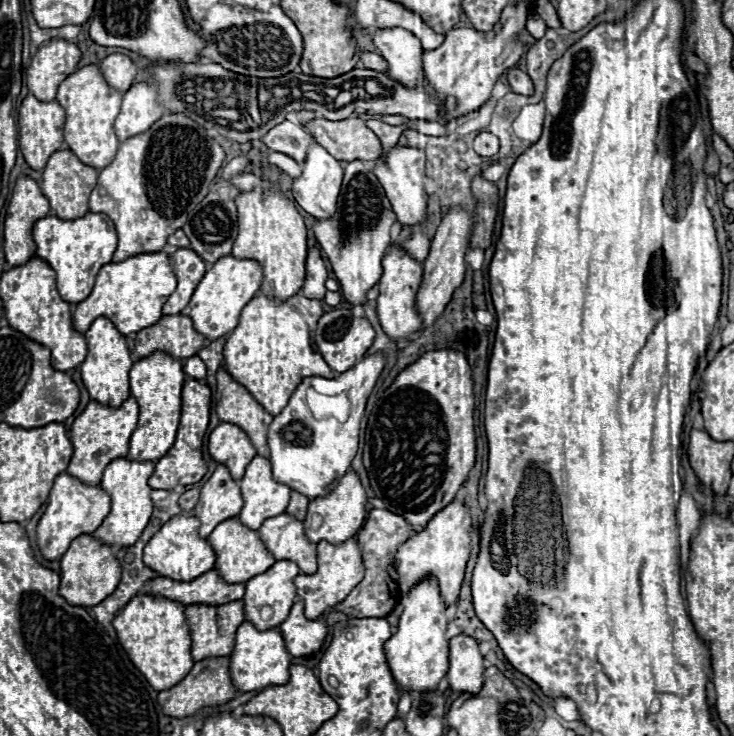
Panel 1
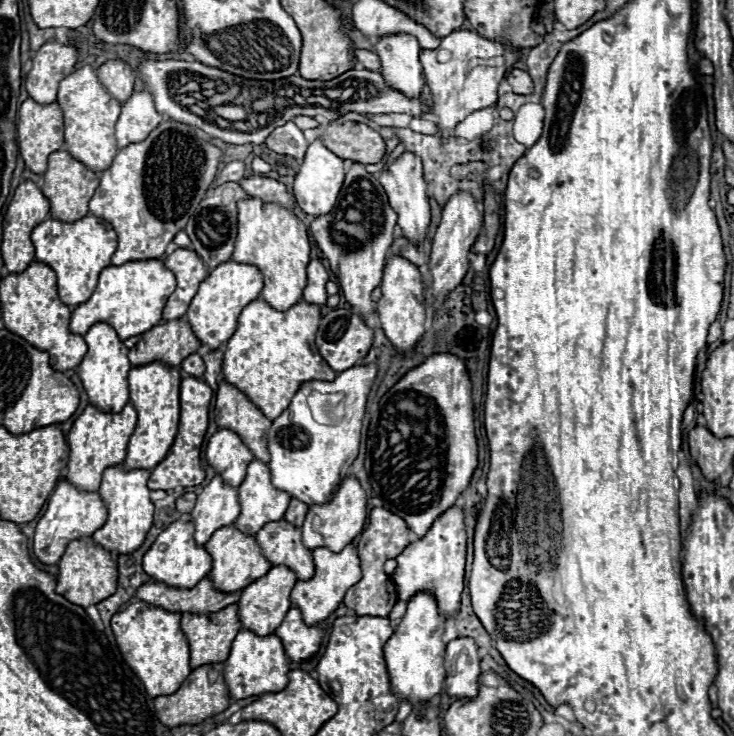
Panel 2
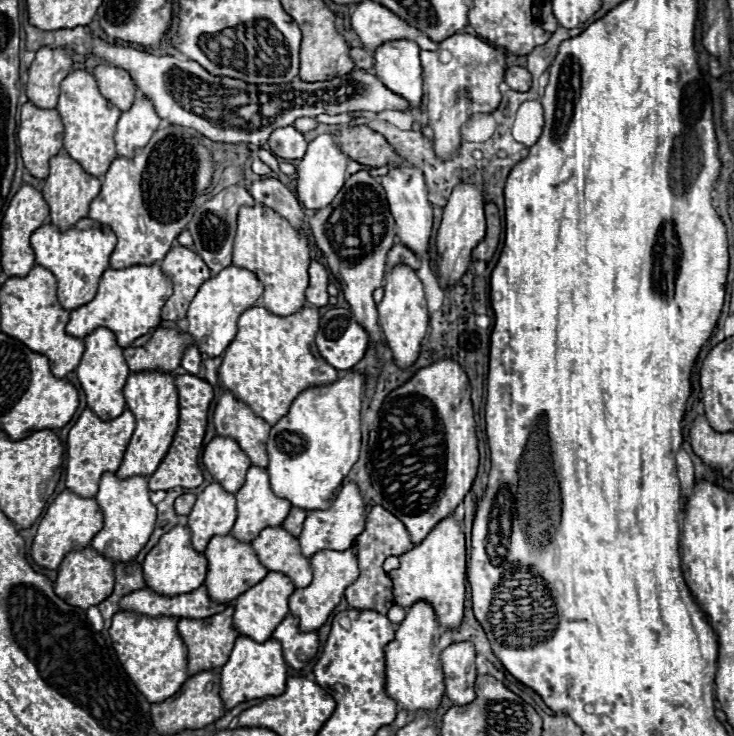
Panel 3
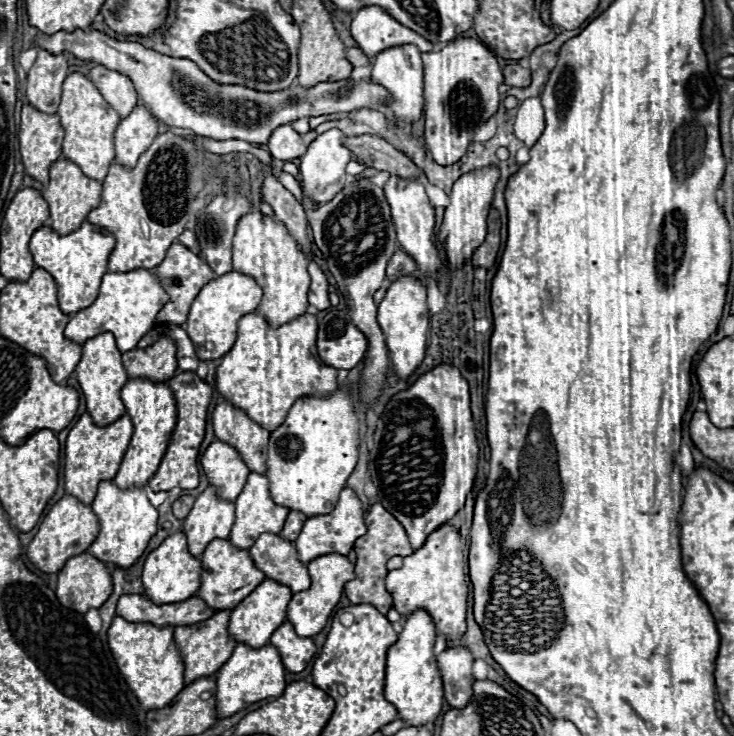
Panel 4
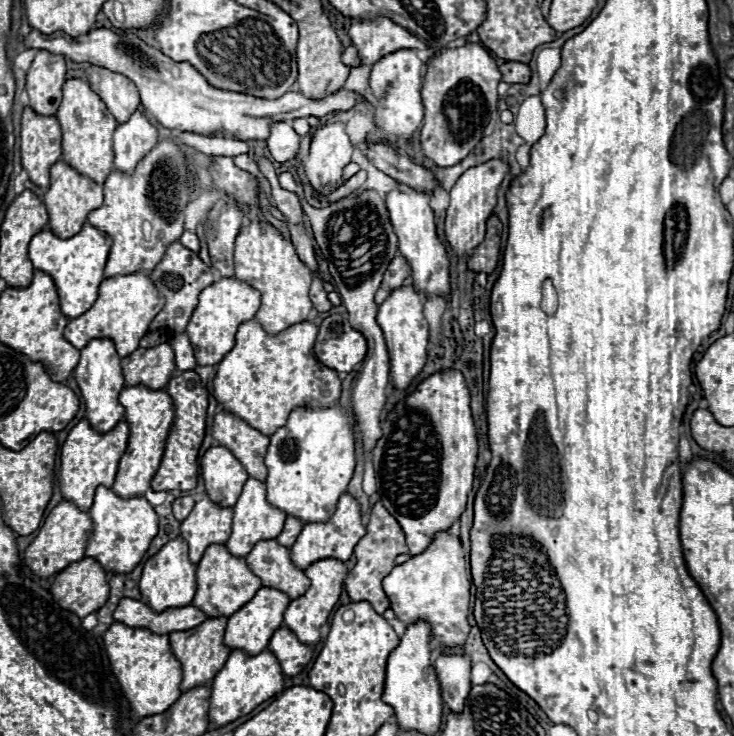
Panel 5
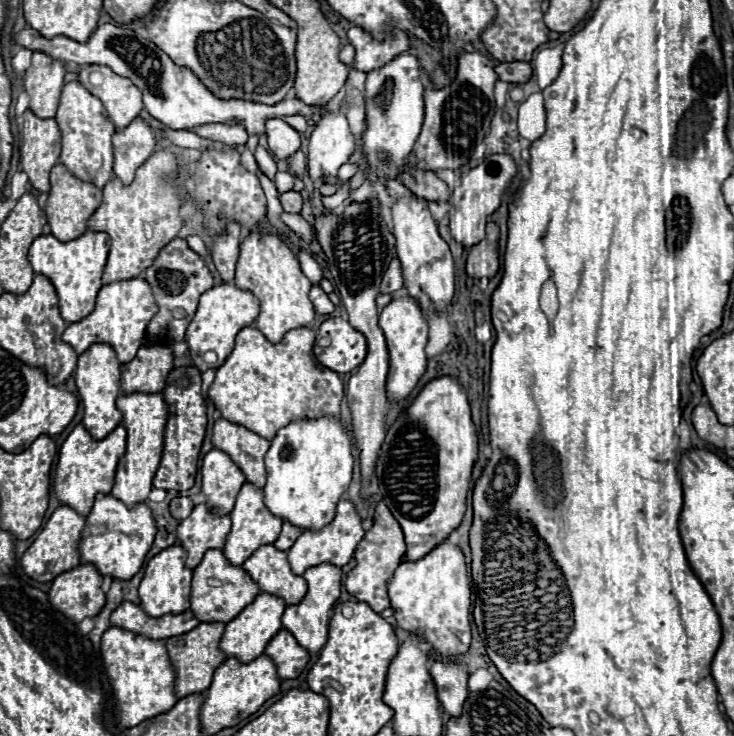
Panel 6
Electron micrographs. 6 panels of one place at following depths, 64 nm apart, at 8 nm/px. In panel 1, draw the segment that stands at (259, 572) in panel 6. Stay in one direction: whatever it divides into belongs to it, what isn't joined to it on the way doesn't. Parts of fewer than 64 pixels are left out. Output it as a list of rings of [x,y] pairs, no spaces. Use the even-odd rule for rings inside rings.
[[[284,512],[280,516],[266,518],[260,526],[260,536],[276,560],[296,562],[302,574],[316,572],[316,544],[308,540],[304,524],[294,516]]]

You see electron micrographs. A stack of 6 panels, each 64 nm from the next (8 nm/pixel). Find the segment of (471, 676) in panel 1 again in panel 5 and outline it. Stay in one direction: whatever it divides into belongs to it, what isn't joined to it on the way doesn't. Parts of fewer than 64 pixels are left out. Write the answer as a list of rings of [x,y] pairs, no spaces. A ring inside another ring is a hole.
[[[442,654],[434,662],[442,698],[448,704],[450,710],[460,712],[464,708],[464,702],[470,694],[470,658],[466,654]]]

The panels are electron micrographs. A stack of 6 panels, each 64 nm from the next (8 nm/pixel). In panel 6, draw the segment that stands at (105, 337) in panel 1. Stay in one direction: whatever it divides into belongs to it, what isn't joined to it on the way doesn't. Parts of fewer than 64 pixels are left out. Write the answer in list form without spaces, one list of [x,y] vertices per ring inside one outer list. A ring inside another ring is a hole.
[[[92,344],[86,352],[80,354],[78,366],[74,372],[74,380],[80,392],[80,398],[84,402],[84,426],[86,430],[96,438],[106,438],[116,426],[122,422],[122,412],[116,408],[116,398],[122,394],[120,388],[120,362],[116,358],[116,352],[108,344]]]

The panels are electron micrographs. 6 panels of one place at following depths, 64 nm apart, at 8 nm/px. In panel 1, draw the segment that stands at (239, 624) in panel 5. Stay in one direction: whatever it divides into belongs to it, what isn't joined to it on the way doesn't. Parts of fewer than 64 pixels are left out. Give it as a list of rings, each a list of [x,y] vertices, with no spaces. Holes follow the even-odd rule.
[[[278,560],[274,562],[264,574],[258,574],[254,578],[250,578],[246,582],[246,594],[244,594],[244,614],[246,614],[246,620],[252,622],[258,630],[268,630],[268,628],[274,628],[274,626],[280,626],[292,604],[294,604],[294,598],[296,598],[296,586],[294,586],[294,578],[300,574],[296,562],[290,562],[290,560]],[[264,608],[270,608],[274,614],[268,614],[264,612]]]

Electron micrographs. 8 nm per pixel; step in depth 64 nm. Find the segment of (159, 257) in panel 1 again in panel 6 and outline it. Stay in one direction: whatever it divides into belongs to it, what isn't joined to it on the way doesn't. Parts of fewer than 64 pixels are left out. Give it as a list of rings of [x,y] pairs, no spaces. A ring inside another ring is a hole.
[[[130,278],[130,280],[118,280],[112,284],[104,284],[96,298],[96,308],[82,320],[72,322],[64,334],[62,340],[68,342],[78,354],[86,352],[90,344],[110,344],[120,362],[130,362],[136,356],[136,350],[142,346],[142,338],[146,334],[146,326],[152,320],[152,316],[158,312],[152,288],[142,278]]]

